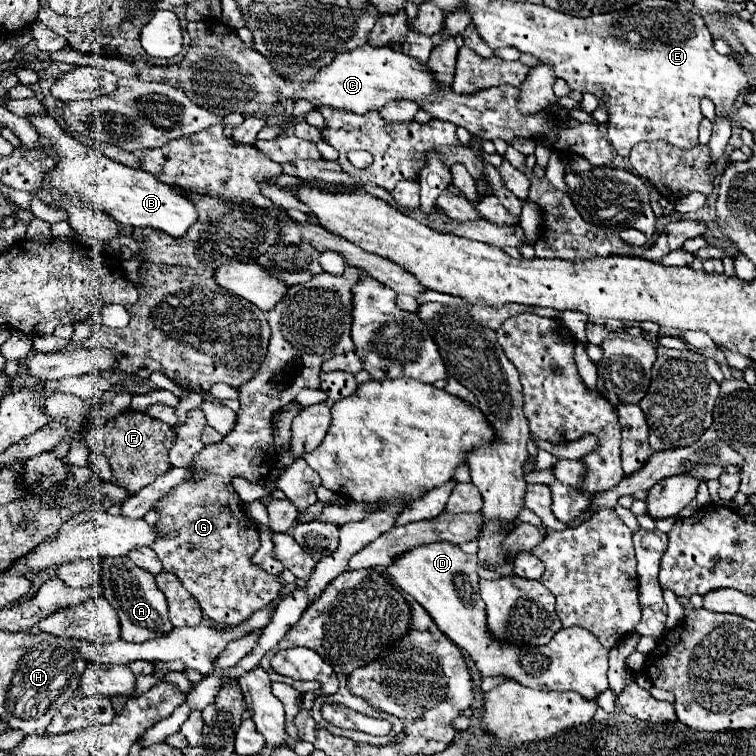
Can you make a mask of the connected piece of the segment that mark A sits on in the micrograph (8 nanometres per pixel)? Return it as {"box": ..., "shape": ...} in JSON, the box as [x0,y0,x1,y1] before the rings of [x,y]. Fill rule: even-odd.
{"box":[100,557,172,641],"shape":[[[106,557],[100,569],[100,581],[104,585],[104,597],[116,609],[122,625],[124,641],[146,641],[162,635],[162,631],[170,631],[172,623],[168,621],[168,609],[164,595],[156,589],[152,575],[134,565],[128,557]]]}

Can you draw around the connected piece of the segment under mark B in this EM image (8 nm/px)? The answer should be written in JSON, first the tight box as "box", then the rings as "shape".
{"box":[30,115,198,237],"shape":[[[48,115],[30,117],[30,121],[40,135],[46,135],[52,141],[52,147],[60,155],[58,165],[52,169],[52,173],[48,175],[48,181],[44,181],[42,189],[38,191],[38,197],[44,203],[54,205],[52,197],[44,193],[44,187],[54,187],[68,195],[72,193],[80,195],[88,205],[110,213],[110,217],[114,217],[122,225],[152,227],[172,237],[184,237],[184,233],[196,223],[198,211],[196,211],[196,205],[190,201],[190,197],[178,193],[176,189],[172,189],[172,185],[166,185],[164,181],[160,181],[156,173],[148,173],[148,171],[112,161],[98,147],[84,145],[78,139],[64,133],[62,127],[58,129],[58,123]]]}

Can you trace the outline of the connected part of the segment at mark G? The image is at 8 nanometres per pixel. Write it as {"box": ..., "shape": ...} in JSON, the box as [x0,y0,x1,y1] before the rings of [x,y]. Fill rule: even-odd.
{"box":[152,267,362,627],"shape":[[[346,267],[346,271],[338,277],[330,273],[320,273],[312,277],[306,283],[288,287],[284,299],[268,313],[270,321],[270,345],[264,363],[260,365],[258,375],[248,381],[248,385],[242,385],[240,391],[240,409],[234,431],[224,437],[216,445],[206,445],[194,459],[194,479],[178,485],[178,489],[164,497],[160,505],[156,507],[160,511],[160,519],[156,525],[160,529],[168,529],[168,537],[156,541],[152,547],[158,555],[158,559],[164,565],[164,571],[174,573],[182,585],[196,597],[206,617],[210,617],[216,625],[234,627],[240,621],[248,619],[256,609],[262,609],[270,601],[282,595],[282,583],[278,575],[272,575],[264,571],[260,565],[252,563],[254,553],[260,547],[258,539],[258,525],[246,517],[244,503],[240,497],[232,491],[230,479],[240,475],[248,481],[260,481],[262,477],[268,477],[270,471],[276,467],[278,455],[274,453],[274,441],[272,441],[272,417],[276,411],[280,411],[284,405],[292,403],[296,395],[302,389],[318,389],[320,387],[320,367],[326,359],[334,355],[342,355],[348,351],[354,351],[354,341],[350,337],[350,325],[352,325],[352,287],[362,279],[362,269],[358,267]]]}

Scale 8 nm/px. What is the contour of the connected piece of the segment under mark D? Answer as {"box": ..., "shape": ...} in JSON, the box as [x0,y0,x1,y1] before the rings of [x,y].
{"box":[386,541,608,699],"shape":[[[448,541],[418,545],[398,555],[392,565],[386,567],[386,573],[430,613],[446,637],[474,659],[482,675],[506,675],[534,689],[576,691],[586,699],[596,699],[598,693],[608,689],[608,649],[604,649],[584,627],[560,629],[548,645],[538,647],[536,657],[530,657],[530,649],[494,641],[486,629],[484,601],[478,593],[478,559],[476,555],[464,553],[458,545]]]}

